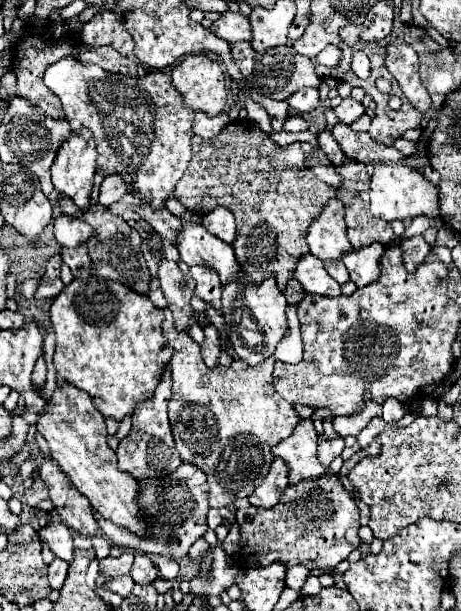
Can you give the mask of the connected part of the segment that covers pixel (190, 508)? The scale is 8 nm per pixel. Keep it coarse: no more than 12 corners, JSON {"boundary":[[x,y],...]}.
{"boundary":[[182,463],[140,481],[138,507],[150,537],[92,509],[116,547],[188,555],[208,525],[208,483]]}

